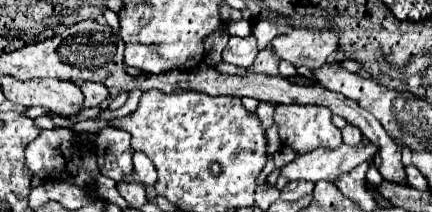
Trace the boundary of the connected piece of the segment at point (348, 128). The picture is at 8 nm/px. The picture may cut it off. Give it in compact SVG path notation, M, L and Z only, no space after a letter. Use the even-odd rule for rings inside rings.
M346 124L342 128L342 136L344 136L344 144L350 144L350 146L362 142L362 132L356 126L352 126L352 124Z

